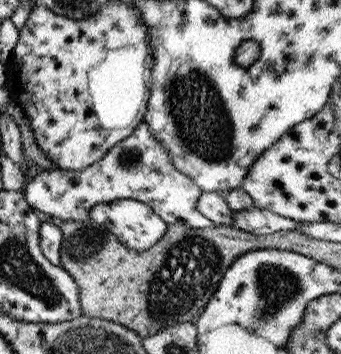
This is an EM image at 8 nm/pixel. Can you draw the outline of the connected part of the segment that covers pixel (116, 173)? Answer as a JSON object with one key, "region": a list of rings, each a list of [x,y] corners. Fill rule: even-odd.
{"region":[[[143,121],[95,164],[80,171],[41,171],[20,190],[19,195],[24,197],[28,206],[48,214],[55,222],[84,221],[90,218],[88,209],[96,203],[132,199],[147,204],[168,224],[182,224],[194,229],[210,228],[212,222],[196,209],[200,193],[200,188],[188,176],[173,168],[164,148],[154,140]]]}

